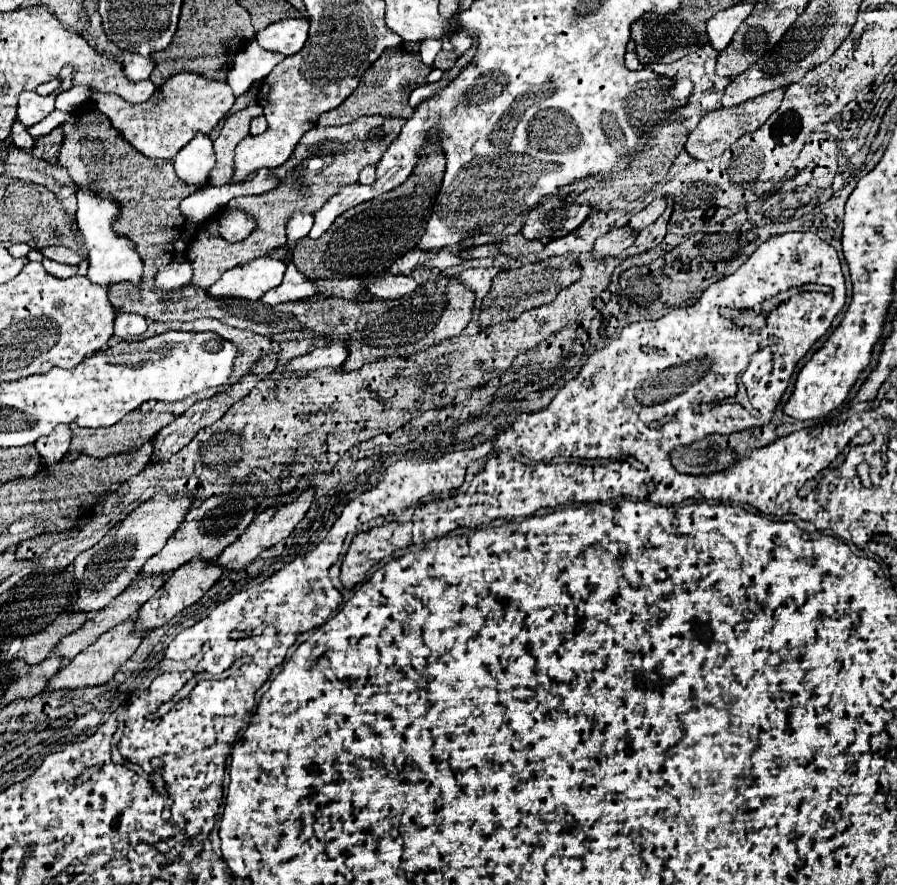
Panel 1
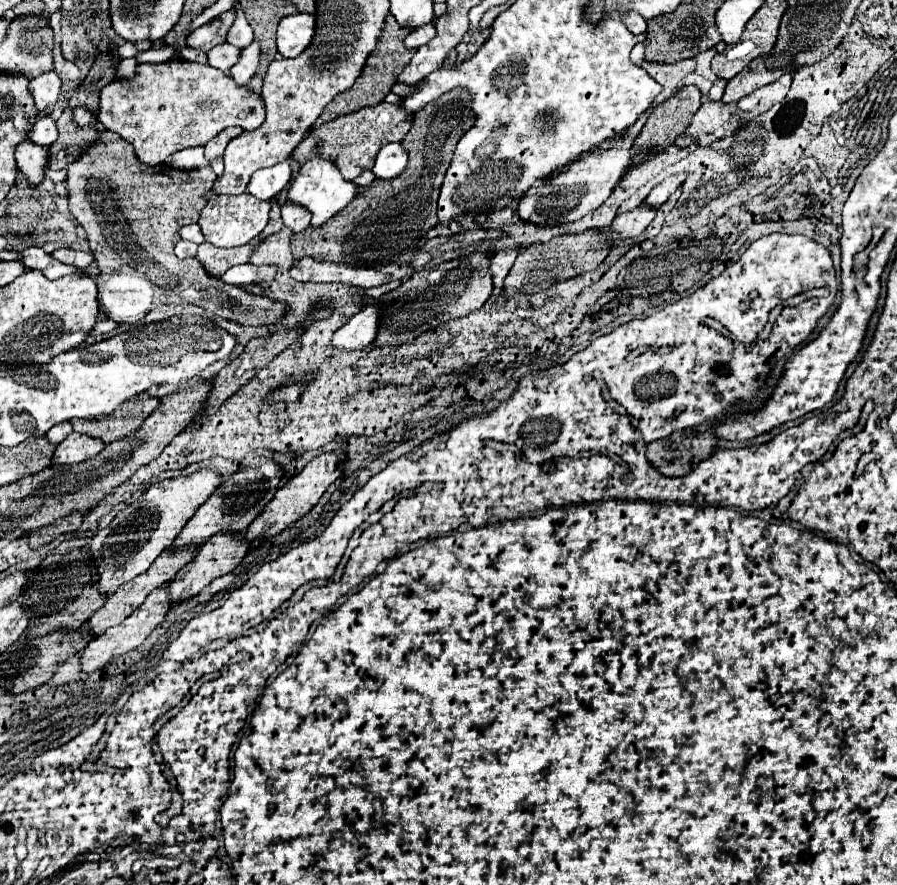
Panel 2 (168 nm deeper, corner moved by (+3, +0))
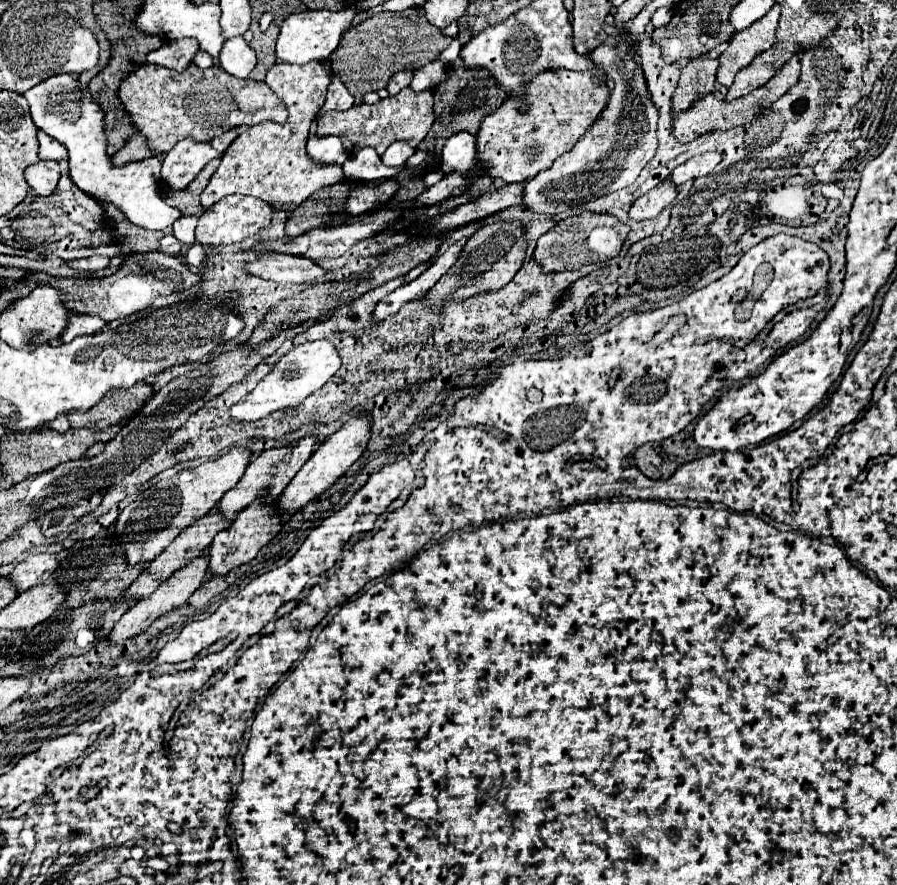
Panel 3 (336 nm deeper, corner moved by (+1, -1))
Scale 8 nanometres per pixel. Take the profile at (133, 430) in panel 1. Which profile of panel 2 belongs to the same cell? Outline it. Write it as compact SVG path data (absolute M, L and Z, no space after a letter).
M157 398L127 400L123 402L123 406L119 406L119 410L115 410L115 414L109 414L107 418L93 418L93 420L74 418L70 422L75 432L111 444L113 440L133 434L139 428L139 424L153 412L157 402L159 402Z

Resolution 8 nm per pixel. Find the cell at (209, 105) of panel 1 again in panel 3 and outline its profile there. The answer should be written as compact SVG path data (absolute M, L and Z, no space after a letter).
M145 63L121 81L117 95L133 127L147 139L149 151L155 157L163 157L179 141L189 137L205 143L237 125L251 127L263 121L285 123L287 119L285 107L281 107L281 101L265 83L237 79L219 67L199 69L195 63L181 73Z

